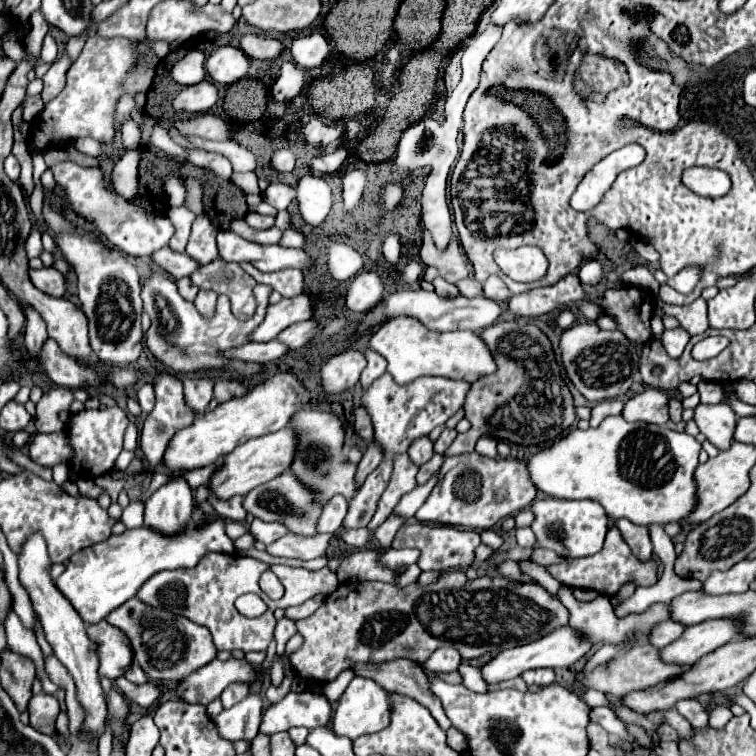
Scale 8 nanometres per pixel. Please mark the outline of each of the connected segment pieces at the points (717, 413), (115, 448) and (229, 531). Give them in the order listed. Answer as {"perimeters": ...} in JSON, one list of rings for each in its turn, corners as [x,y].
{"perimeters":[[[[698,404],[694,408],[694,422],[700,434],[706,436],[718,450],[728,450],[734,436],[736,414],[726,404]]],[[[104,408],[104,410],[82,410],[70,416],[68,422],[68,438],[76,452],[70,468],[80,478],[96,478],[112,470],[118,454],[122,452],[122,438],[128,426],[128,416],[122,408]]],[[[226,522],[226,536],[228,538],[232,538],[232,540],[236,540],[248,532],[248,527],[244,526],[244,524],[238,524],[238,522]]]]}

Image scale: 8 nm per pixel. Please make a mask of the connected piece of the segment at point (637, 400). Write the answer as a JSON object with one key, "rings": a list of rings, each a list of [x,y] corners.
{"rings":[[[646,388],[644,392],[632,396],[622,410],[622,418],[628,422],[648,422],[648,424],[666,424],[668,420],[668,396],[662,390]]]}

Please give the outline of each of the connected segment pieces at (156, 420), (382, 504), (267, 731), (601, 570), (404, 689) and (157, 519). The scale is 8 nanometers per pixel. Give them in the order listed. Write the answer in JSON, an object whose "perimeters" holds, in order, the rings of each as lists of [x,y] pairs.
{"perimeters":[[[[158,374],[154,380],[154,390],[156,390],[156,406],[154,410],[148,414],[148,426],[142,426],[142,434],[140,434],[140,448],[146,456],[146,460],[150,462],[150,466],[160,464],[166,444],[170,442],[170,436],[174,436],[176,430],[186,428],[194,422],[194,412],[190,412],[190,408],[186,408],[184,404],[184,392],[182,392],[182,382],[172,376],[172,374]]],[[[400,454],[394,456],[394,470],[392,470],[390,482],[388,482],[384,494],[380,496],[376,514],[372,516],[372,520],[368,522],[366,528],[370,532],[374,532],[386,520],[386,516],[394,510],[394,506],[400,502],[400,496],[410,492],[414,486],[416,486],[416,482],[414,482],[414,464],[412,462],[400,462]]],[[[310,690],[302,694],[290,692],[284,700],[266,708],[258,732],[264,736],[272,736],[294,726],[312,730],[318,724],[330,724],[330,716],[332,706],[324,694],[314,694]]],[[[610,528],[608,534],[606,534],[606,540],[604,540],[604,548],[594,554],[594,556],[586,556],[586,558],[564,558],[560,564],[552,564],[552,566],[546,566],[546,570],[556,578],[560,580],[564,586],[570,586],[570,588],[586,588],[586,590],[596,590],[604,596],[614,596],[618,594],[618,590],[628,584],[628,582],[634,582],[636,586],[652,586],[656,584],[658,576],[658,566],[656,566],[656,560],[650,558],[646,562],[638,560],[628,544],[622,540],[618,528]]],[[[390,660],[382,664],[354,664],[352,666],[358,676],[372,678],[378,682],[384,690],[394,690],[398,694],[410,696],[416,702],[420,702],[424,708],[430,710],[434,720],[442,730],[448,730],[452,724],[448,716],[444,714],[444,708],[440,700],[430,690],[430,680],[426,680],[426,672],[420,668],[420,664],[414,664],[412,660]]],[[[172,478],[156,490],[144,508],[144,526],[162,536],[178,536],[190,526],[194,496],[182,478]]]]}

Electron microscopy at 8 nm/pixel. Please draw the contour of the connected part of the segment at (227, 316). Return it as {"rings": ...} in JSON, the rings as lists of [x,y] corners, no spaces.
{"rings":[[[154,272],[154,274],[150,274],[148,280],[142,282],[144,310],[152,318],[152,326],[146,332],[146,338],[148,338],[146,346],[156,356],[156,360],[162,362],[174,374],[180,374],[180,372],[182,374],[190,374],[190,372],[198,372],[198,370],[238,372],[240,378],[252,378],[256,374],[262,374],[264,372],[264,364],[244,362],[244,360],[230,360],[222,352],[226,352],[230,348],[244,346],[244,344],[250,342],[250,334],[254,332],[254,328],[266,316],[270,292],[272,292],[272,288],[266,286],[266,284],[256,284],[254,286],[254,296],[256,296],[258,308],[256,308],[256,314],[250,320],[246,320],[246,322],[240,322],[238,318],[234,318],[234,314],[230,312],[230,300],[224,294],[218,296],[218,304],[216,304],[214,316],[212,318],[204,318],[204,316],[200,316],[200,312],[196,310],[196,306],[192,302],[184,300],[178,294],[176,284],[174,284],[172,278],[164,276],[162,272]]]}

